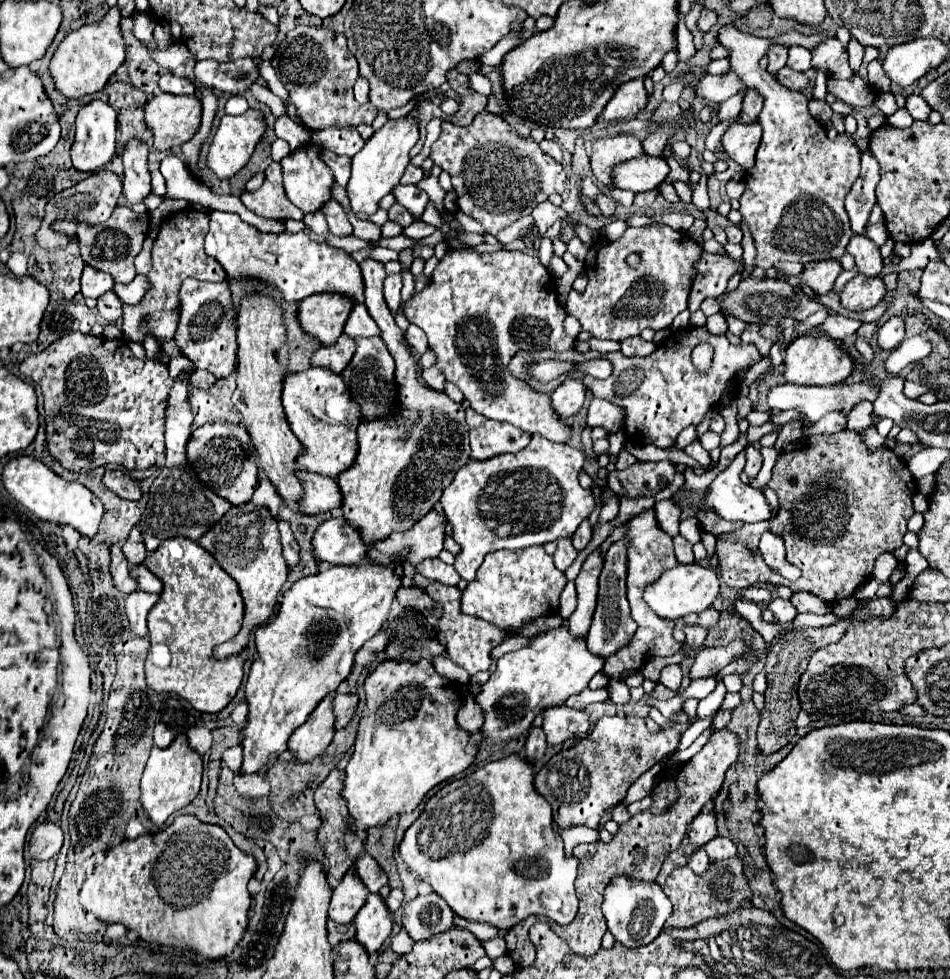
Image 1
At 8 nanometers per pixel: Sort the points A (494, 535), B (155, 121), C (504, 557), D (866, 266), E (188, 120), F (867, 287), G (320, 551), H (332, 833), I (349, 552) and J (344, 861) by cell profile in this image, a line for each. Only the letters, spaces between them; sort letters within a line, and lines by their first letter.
A
B E
C
D
F
G I
H J

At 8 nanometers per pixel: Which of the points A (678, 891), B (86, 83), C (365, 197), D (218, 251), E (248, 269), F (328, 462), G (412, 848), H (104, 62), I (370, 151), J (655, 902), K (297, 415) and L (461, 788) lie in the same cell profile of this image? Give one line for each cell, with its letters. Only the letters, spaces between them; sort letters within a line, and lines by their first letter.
A
B H
C I
D E
F K
G L
J

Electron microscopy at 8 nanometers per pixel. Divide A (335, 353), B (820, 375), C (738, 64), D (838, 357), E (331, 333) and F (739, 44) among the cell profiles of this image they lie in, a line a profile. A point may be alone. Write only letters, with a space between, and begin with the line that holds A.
A
B D
C F
E

